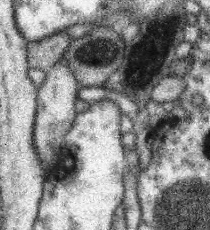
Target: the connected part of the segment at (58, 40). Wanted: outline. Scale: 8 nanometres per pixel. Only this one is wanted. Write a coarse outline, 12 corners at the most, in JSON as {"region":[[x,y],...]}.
{"region":[[64,31],[29,42],[28,67],[53,68],[70,43]]}

